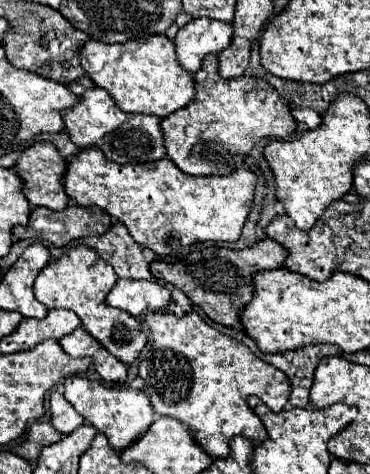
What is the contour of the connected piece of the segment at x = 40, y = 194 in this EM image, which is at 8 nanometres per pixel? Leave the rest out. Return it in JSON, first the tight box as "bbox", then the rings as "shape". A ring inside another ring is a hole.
{"bbox":[16,142,68,210],"shape":[[[36,142],[24,152],[22,162],[16,164],[16,172],[26,182],[24,196],[32,206],[46,206],[50,210],[68,208],[62,184],[66,166],[68,162],[52,142]]]}

